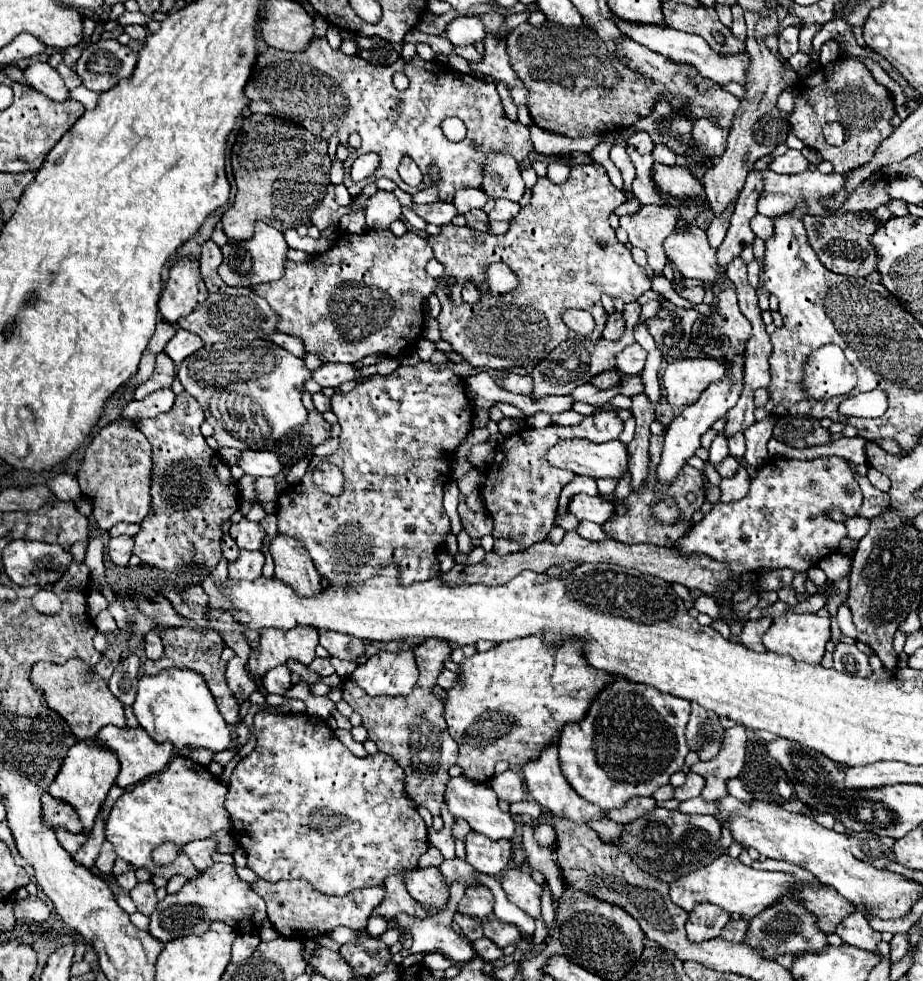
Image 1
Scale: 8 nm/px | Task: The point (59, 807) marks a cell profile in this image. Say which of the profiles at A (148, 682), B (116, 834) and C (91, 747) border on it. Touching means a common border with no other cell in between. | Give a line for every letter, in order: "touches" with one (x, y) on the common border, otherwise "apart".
A: apart
B: apart
C: touches (68, 804)

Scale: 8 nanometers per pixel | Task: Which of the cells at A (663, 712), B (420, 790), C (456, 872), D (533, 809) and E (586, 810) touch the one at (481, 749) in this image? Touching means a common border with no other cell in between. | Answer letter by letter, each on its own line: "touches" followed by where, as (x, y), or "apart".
A: touches (586, 709)
B: touches (449, 732)
C: apart
D: apart
E: touches (538, 753)

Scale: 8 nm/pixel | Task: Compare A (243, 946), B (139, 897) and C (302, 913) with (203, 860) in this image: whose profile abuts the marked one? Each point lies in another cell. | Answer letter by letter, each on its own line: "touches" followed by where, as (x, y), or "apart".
A: apart
B: apart
C: apart

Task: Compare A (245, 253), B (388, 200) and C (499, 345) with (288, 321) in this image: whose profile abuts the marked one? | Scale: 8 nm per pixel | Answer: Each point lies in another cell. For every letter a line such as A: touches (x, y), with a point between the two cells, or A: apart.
A: touches (271, 280)
B: touches (378, 228)
C: touches (430, 247)

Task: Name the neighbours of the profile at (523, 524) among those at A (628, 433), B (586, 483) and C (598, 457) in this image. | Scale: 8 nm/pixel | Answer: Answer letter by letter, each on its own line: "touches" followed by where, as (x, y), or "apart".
A: touches (622, 430)
B: touches (560, 493)
C: touches (571, 438)

